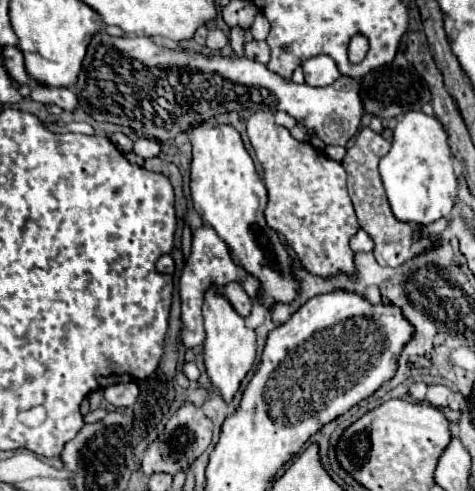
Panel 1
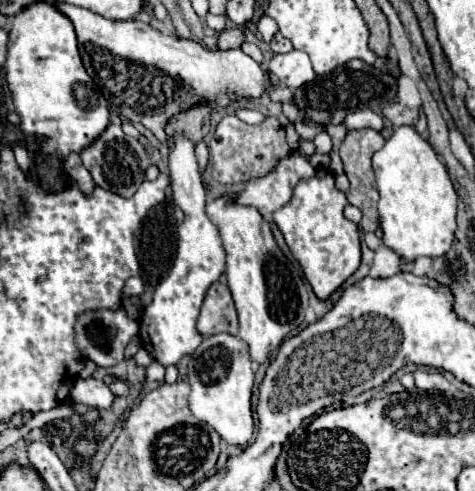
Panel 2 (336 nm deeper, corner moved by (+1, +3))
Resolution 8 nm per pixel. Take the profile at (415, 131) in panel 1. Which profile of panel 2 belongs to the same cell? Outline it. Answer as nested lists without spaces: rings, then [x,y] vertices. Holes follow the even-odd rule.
[[[399,126],[385,146],[375,152],[373,170],[381,196],[383,242],[407,262],[417,256],[443,256],[453,242],[457,194],[435,148],[413,126]]]

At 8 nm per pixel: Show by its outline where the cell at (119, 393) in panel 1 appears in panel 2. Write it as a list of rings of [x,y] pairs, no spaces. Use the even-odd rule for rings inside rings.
[[[89,378],[89,380],[77,380],[75,386],[71,388],[69,396],[73,398],[73,402],[81,402],[93,408],[109,408],[113,404],[113,394],[107,388],[105,382]]]

